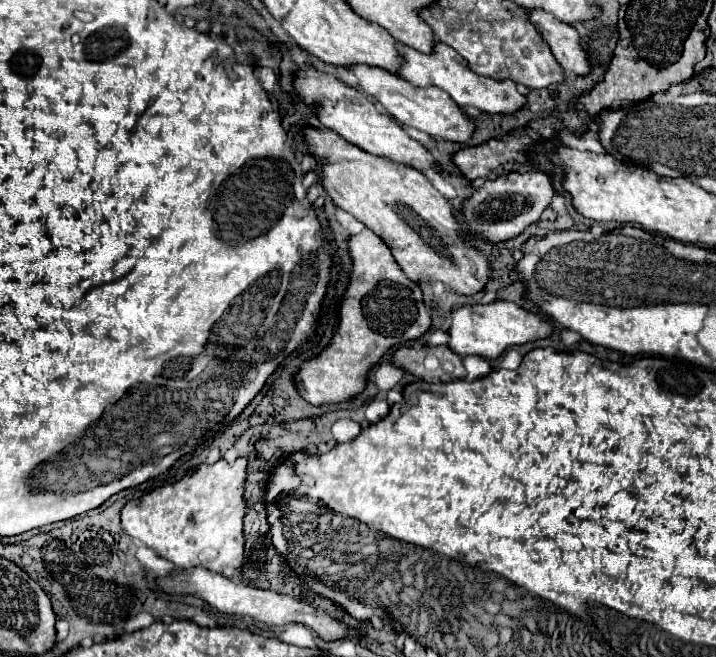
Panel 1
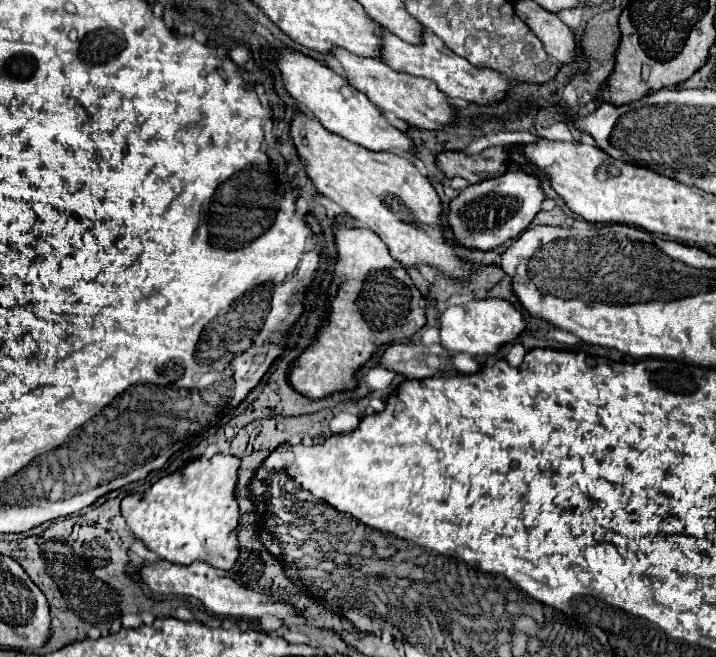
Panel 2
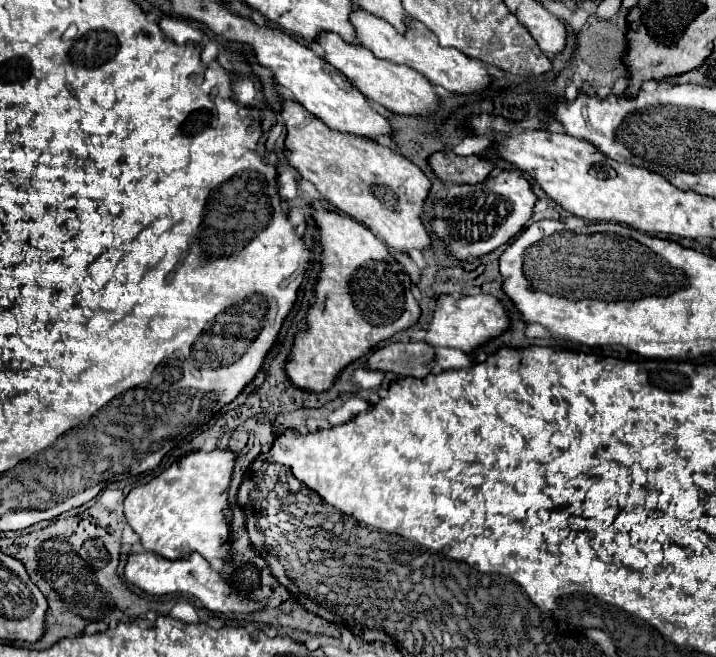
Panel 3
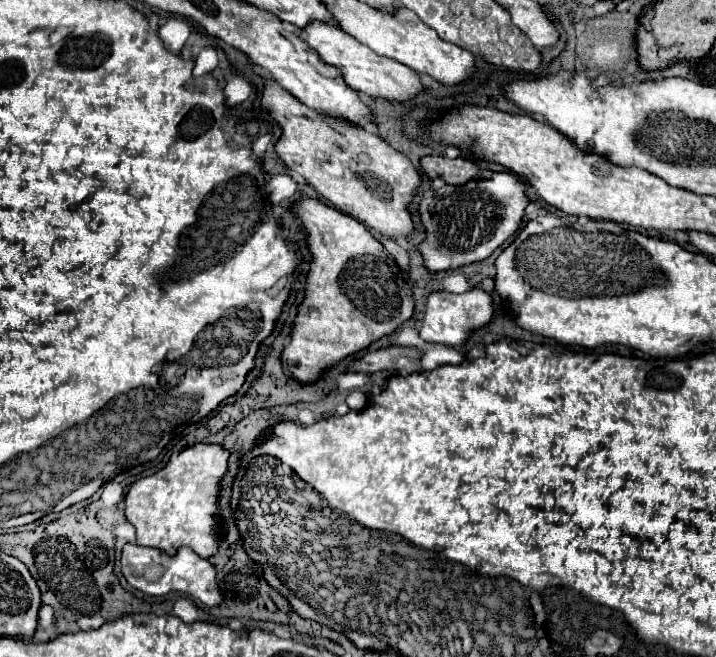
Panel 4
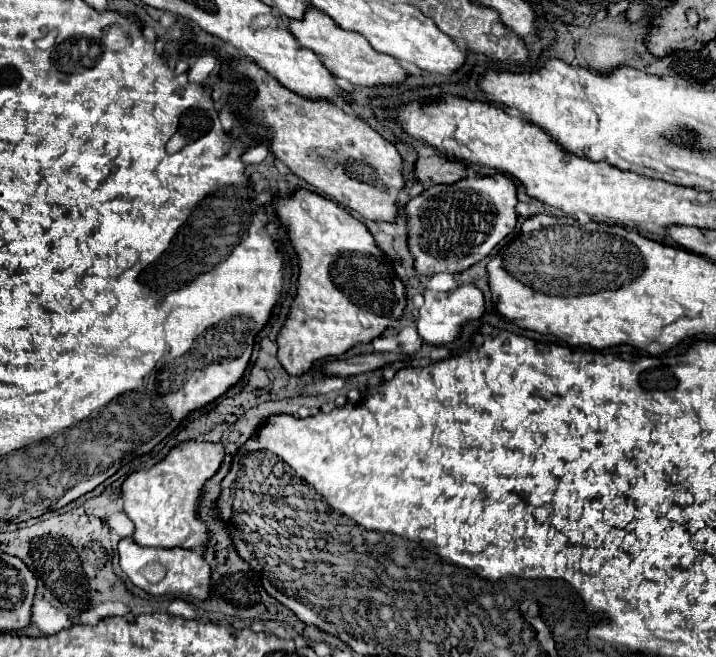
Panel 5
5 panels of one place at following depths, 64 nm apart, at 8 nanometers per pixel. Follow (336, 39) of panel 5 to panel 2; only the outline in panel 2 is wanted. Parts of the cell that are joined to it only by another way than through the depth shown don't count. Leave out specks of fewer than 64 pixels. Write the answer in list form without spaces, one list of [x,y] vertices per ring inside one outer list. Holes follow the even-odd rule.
[[[338,48],[338,52],[330,52],[330,54],[342,64],[342,68],[346,72],[346,80],[354,88],[364,92],[380,110],[388,110],[388,112],[396,114],[400,120],[414,124],[422,130],[440,130],[444,124],[452,122],[454,110],[448,104],[446,96],[436,88],[434,82],[422,80],[418,76],[410,76],[406,72],[394,72],[382,60],[354,56],[352,52],[342,52],[342,48]]]

